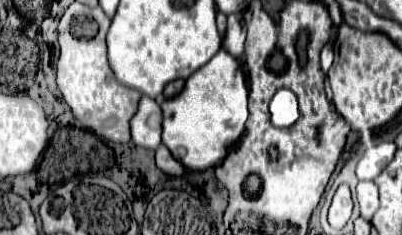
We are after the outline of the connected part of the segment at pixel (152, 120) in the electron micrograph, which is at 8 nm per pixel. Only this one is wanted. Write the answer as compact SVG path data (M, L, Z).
M142 96L138 112L132 118L132 142L142 148L156 150L160 144L160 122L162 122L162 110L150 96Z

